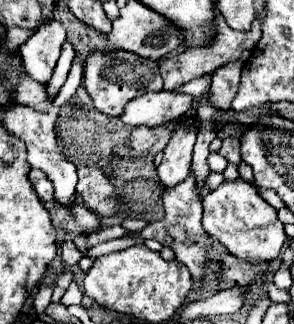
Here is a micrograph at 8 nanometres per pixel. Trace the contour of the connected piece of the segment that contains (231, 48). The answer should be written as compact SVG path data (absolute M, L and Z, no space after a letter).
M218 16L218 18L216 18L218 34L216 34L216 40L214 40L212 46L208 46L208 48L198 48L198 50L186 50L186 52L182 52L182 54L178 54L178 56L172 56L172 58L168 58L168 60L164 60L164 62L160 64L160 76L162 76L162 80L164 80L164 90L176 90L176 88L188 84L188 82L194 80L194 78L200 78L200 76L204 76L204 74L212 74L212 72L216 72L218 68L230 64L232 60L238 60L244 50L252 50L252 48L258 44L260 32L262 32L262 30L260 30L260 24L262 24L262 18L256 20L256 24L254 24L248 32L232 32L232 28L228 28L228 24L224 24L224 18Z

